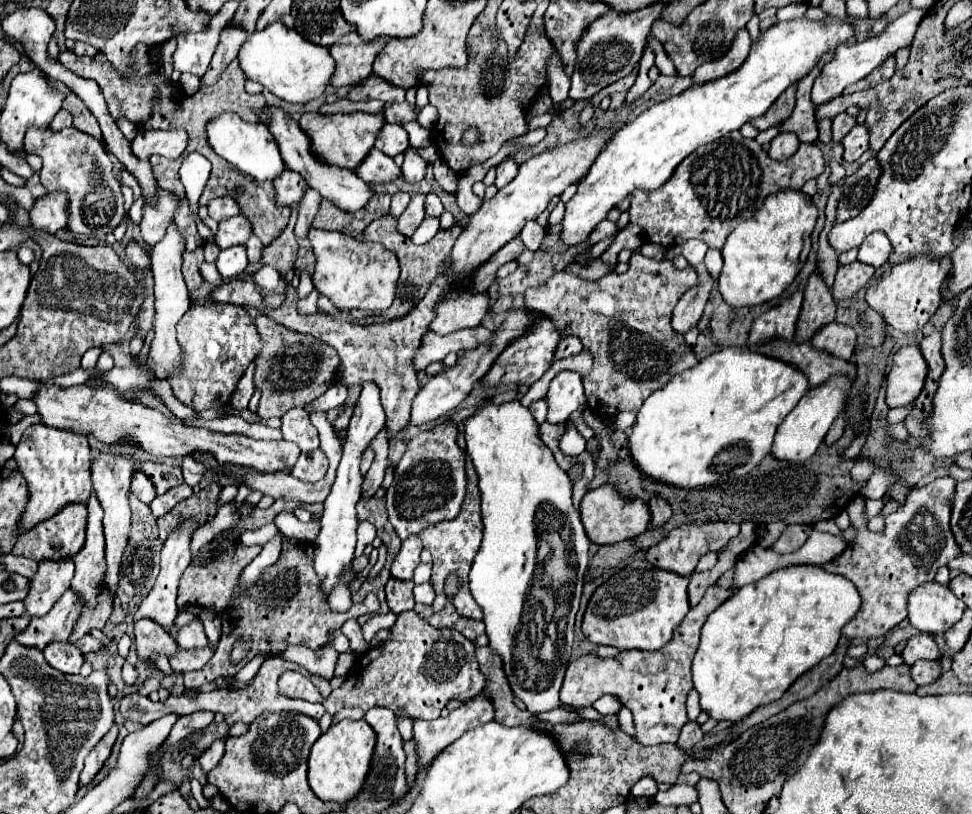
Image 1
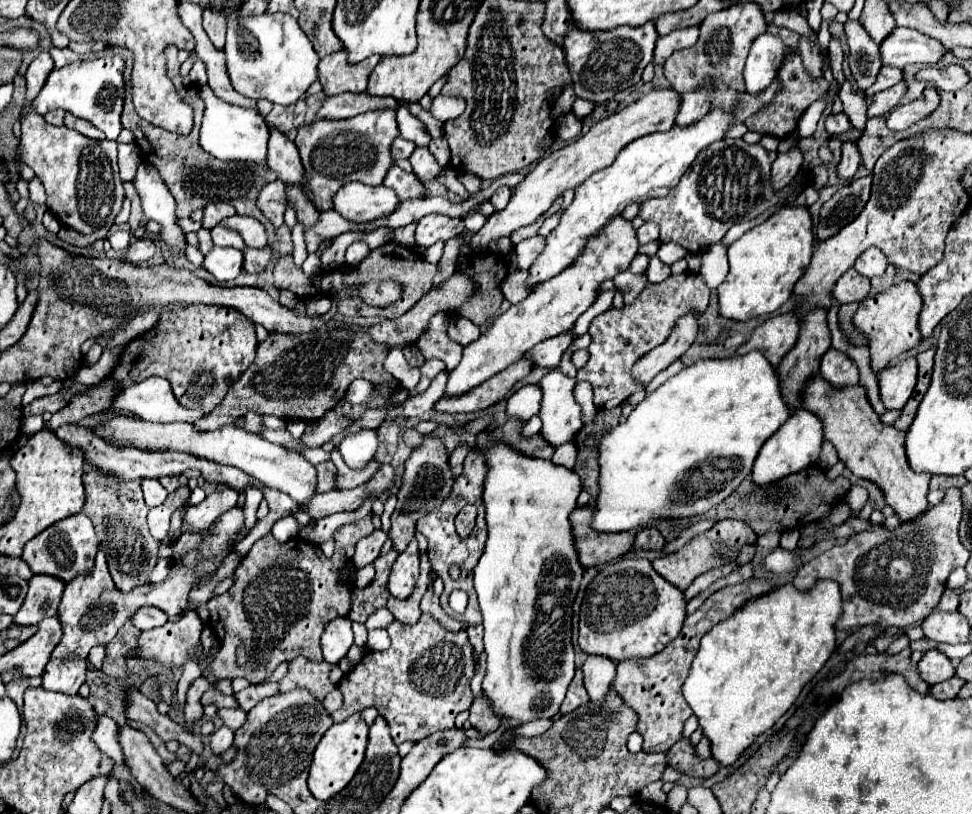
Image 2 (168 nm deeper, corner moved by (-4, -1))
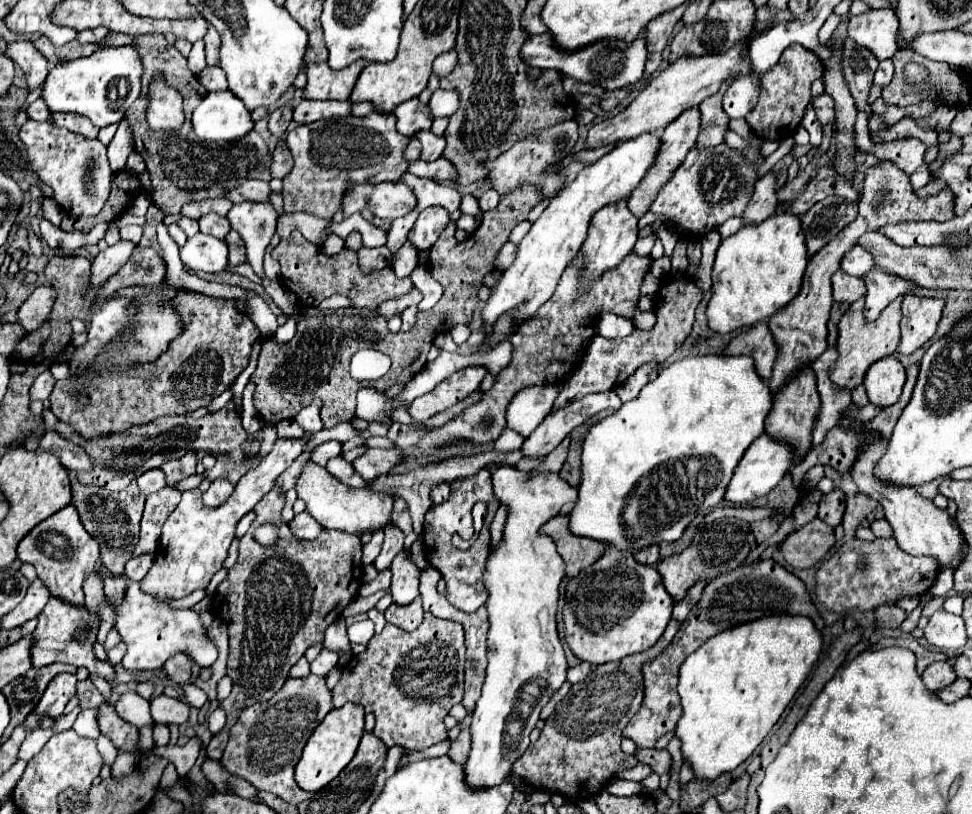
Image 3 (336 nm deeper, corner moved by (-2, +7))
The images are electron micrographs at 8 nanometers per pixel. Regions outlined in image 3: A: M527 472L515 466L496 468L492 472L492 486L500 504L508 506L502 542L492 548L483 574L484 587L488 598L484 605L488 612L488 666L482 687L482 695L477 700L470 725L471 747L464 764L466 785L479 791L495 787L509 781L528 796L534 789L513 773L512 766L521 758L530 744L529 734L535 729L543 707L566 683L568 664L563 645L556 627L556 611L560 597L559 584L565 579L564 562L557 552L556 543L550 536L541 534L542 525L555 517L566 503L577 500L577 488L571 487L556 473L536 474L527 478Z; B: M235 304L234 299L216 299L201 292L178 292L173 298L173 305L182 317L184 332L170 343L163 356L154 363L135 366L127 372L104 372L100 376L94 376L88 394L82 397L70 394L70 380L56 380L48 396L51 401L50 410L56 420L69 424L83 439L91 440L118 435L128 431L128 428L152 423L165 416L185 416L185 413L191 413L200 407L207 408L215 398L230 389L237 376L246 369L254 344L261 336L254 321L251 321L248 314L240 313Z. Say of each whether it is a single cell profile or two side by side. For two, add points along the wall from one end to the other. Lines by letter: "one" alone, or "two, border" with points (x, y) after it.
A: one
B: one

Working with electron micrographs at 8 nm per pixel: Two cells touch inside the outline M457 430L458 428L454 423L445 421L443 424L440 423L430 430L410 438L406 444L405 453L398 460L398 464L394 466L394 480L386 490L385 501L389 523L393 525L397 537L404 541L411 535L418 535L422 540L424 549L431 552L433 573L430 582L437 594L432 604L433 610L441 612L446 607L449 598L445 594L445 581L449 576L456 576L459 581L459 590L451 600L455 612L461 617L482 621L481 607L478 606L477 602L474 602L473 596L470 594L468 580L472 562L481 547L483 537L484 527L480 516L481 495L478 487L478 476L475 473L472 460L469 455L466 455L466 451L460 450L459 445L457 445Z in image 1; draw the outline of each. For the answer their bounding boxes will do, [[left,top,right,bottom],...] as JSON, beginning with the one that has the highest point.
[[385,421,467,541],[418,455,484,621]]

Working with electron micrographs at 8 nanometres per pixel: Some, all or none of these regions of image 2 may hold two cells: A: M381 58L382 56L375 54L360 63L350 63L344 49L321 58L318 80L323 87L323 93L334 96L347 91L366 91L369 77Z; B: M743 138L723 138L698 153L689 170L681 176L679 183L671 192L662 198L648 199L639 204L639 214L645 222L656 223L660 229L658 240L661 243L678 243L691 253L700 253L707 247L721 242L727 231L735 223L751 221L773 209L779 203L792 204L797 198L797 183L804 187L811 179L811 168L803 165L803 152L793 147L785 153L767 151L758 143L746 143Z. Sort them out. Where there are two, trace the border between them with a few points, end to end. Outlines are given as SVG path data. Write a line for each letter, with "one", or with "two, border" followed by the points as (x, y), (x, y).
A: one
B: two, border (775, 153), (770, 168), (770, 183), (777, 189), (787, 184), (802, 164)

